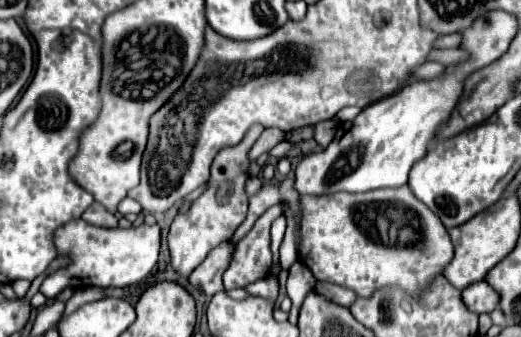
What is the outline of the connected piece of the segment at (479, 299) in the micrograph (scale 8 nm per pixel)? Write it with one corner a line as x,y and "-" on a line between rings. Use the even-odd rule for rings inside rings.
485,280
475,282
463,290
463,302
467,304
467,308
471,308
471,312
477,314
493,312
499,306
499,300
499,292
495,292

